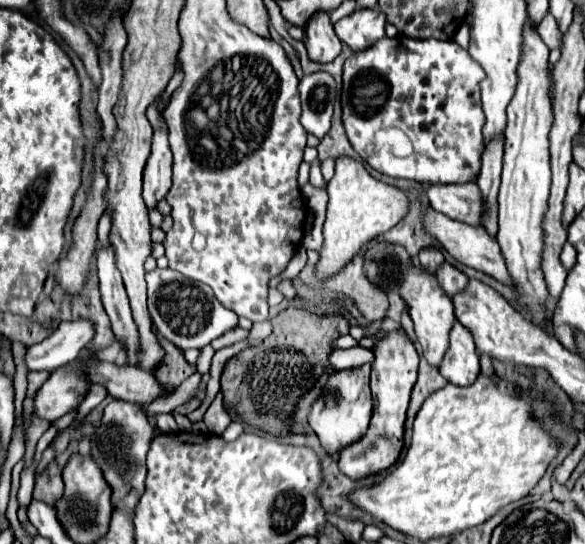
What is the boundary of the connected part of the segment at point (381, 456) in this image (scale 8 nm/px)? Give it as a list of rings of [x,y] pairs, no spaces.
[[[403,329],[391,331],[383,339],[379,339],[373,345],[373,353],[375,353],[375,361],[371,365],[371,391],[373,391],[371,425],[359,441],[337,451],[339,469],[353,481],[391,467],[395,459],[399,457],[403,449],[403,425],[405,425],[409,395],[417,381],[419,355],[415,351],[415,345],[411,343],[411,339],[407,337]]]

